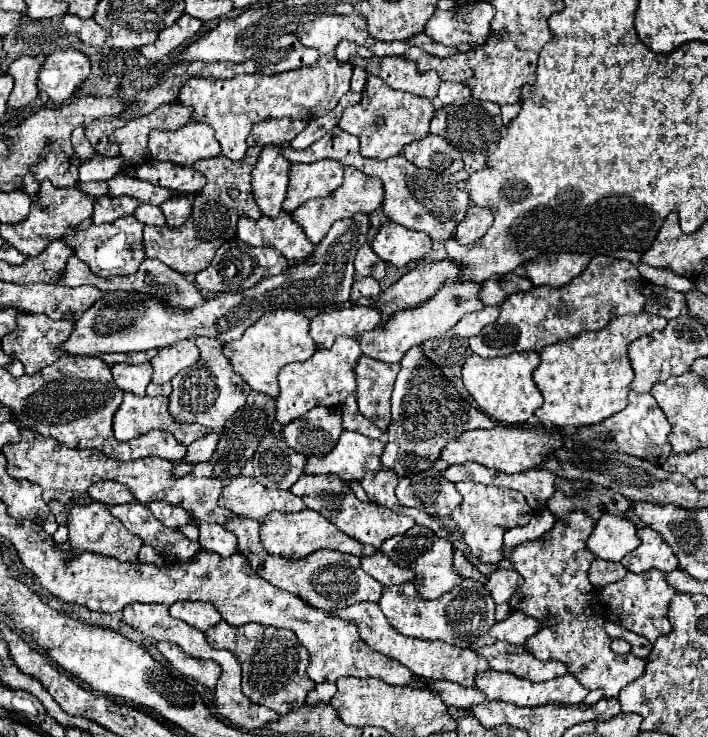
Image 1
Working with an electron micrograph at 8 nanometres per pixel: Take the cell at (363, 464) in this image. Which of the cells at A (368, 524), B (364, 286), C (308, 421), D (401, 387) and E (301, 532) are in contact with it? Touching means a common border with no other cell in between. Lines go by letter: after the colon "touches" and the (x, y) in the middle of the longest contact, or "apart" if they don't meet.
A: touches (330, 473)
B: apart
C: touches (330, 451)
D: touches (381, 454)
E: apart

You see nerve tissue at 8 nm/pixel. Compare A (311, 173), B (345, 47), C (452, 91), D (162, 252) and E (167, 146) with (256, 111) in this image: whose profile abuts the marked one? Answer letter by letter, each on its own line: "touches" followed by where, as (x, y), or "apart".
A: apart
B: touches (338, 59)
C: apart
D: touches (233, 160)
E: touches (213, 133)

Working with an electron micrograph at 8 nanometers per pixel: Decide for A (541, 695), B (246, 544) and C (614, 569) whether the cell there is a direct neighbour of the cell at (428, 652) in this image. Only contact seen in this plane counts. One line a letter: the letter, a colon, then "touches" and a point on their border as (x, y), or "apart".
A: touches (476, 673)
B: touches (353, 604)
C: apart

